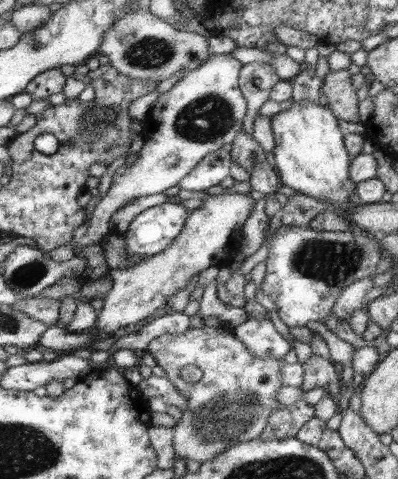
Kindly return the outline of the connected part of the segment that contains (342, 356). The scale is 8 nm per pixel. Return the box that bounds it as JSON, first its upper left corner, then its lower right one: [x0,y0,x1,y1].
[305,321,357,394]

